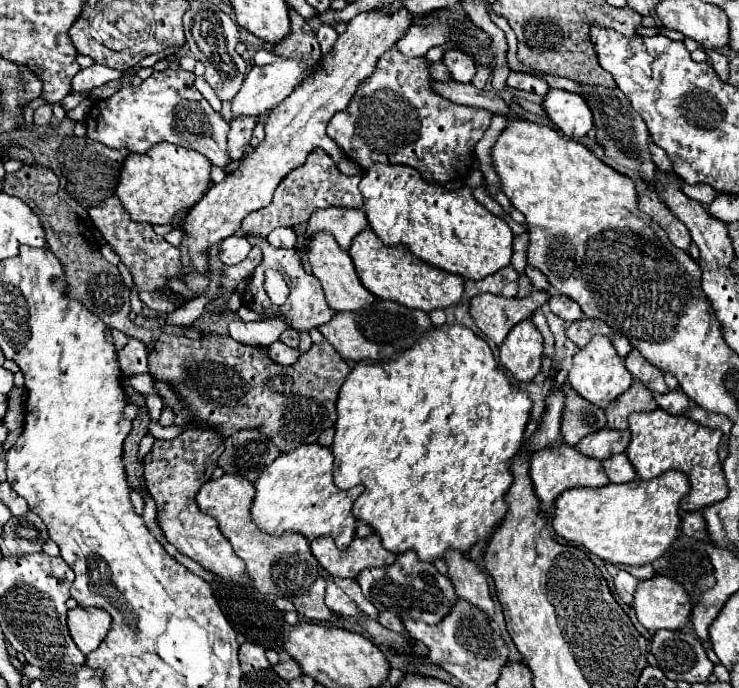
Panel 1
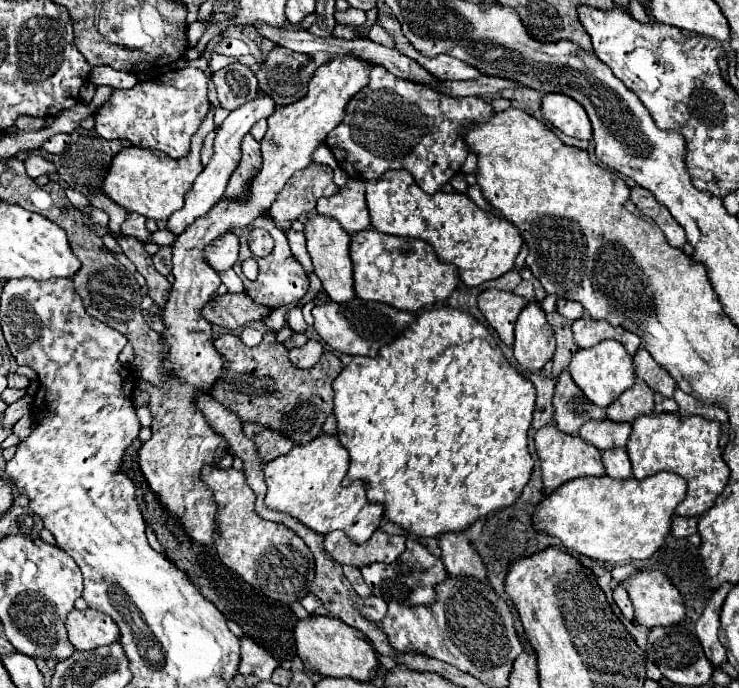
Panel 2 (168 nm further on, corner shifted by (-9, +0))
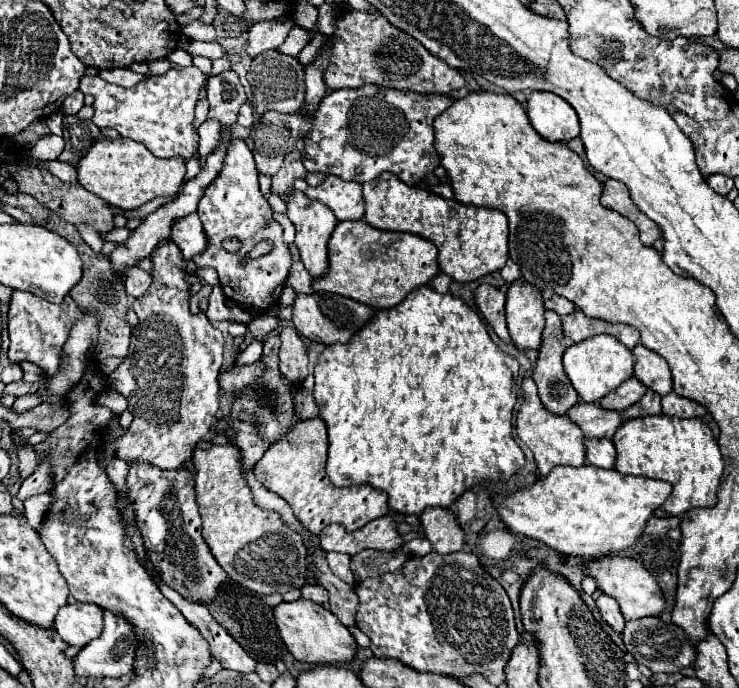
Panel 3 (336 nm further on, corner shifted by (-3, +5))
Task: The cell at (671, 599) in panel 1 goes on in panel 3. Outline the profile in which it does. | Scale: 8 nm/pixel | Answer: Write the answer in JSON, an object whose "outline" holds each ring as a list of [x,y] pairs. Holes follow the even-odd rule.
{"outline":[[[604,556],[598,560],[592,560],[588,564],[588,574],[596,578],[598,588],[604,594],[610,594],[618,600],[620,610],[624,614],[626,620],[636,620],[636,618],[644,618],[644,616],[654,616],[654,614],[662,614],[666,608],[666,598],[658,586],[658,582],[654,580],[654,576],[642,566],[642,562],[634,560],[634,558],[622,558],[622,556]]]}

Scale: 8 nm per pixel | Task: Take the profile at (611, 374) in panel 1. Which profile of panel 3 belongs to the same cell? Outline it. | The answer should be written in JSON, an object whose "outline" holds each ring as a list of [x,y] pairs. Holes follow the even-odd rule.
{"outline":[[[598,334],[580,344],[572,344],[564,352],[564,370],[574,390],[584,402],[598,402],[600,398],[604,398],[606,392],[614,390],[632,376],[632,366],[634,366],[632,352],[618,338],[608,334]]]}

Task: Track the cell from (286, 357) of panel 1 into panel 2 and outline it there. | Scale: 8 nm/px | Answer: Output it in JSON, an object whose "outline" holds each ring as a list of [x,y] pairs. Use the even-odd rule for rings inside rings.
{"outline":[[[308,339],[306,345],[290,349],[290,361],[298,369],[310,369],[312,365],[318,363],[322,355],[322,345],[316,339]]]}

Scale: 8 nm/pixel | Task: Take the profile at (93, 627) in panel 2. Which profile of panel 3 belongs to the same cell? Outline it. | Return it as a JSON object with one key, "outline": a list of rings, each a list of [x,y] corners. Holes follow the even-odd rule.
{"outline":[[[66,604],[58,610],[54,628],[60,638],[70,646],[86,646],[102,634],[104,610],[96,604]]]}

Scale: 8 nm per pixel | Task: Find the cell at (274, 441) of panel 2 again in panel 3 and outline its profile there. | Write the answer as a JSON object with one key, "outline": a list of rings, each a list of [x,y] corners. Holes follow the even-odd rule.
{"outline":[[[272,332],[266,336],[264,340],[264,354],[262,354],[262,360],[266,364],[266,374],[262,376],[262,380],[254,386],[248,386],[244,390],[244,396],[234,400],[232,404],[232,414],[230,418],[232,420],[240,420],[240,422],[250,422],[256,426],[258,430],[258,438],[268,442],[268,444],[274,444],[278,440],[284,438],[284,434],[290,432],[290,426],[292,426],[292,420],[296,422],[296,416],[294,416],[294,402],[292,402],[292,388],[290,384],[282,378],[280,370],[278,370],[278,350],[280,350],[280,334],[278,332]],[[268,404],[278,404],[278,410],[274,406],[268,406]],[[270,424],[278,424],[278,432],[276,436],[268,436],[268,426]]]}

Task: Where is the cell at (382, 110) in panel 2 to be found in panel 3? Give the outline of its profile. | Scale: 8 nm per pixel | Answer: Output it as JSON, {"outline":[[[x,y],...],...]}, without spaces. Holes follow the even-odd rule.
{"outline":[[[362,86],[358,90],[332,90],[314,114],[314,126],[304,136],[304,166],[308,172],[324,172],[342,180],[368,182],[382,172],[392,172],[406,184],[416,186],[424,176],[440,166],[434,146],[434,118],[442,114],[454,98],[444,94],[414,94]]]}

